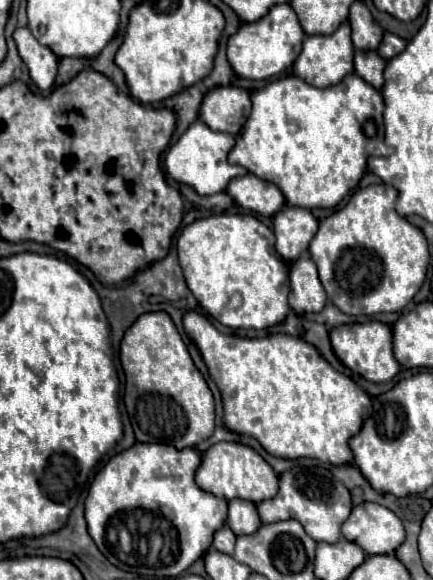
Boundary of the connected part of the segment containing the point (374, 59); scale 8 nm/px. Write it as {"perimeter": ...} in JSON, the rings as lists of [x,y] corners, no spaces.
{"perimeter":[[[376,51],[354,53],[354,71],[376,89],[382,89],[384,85],[384,67],[386,67],[386,61]]]}

